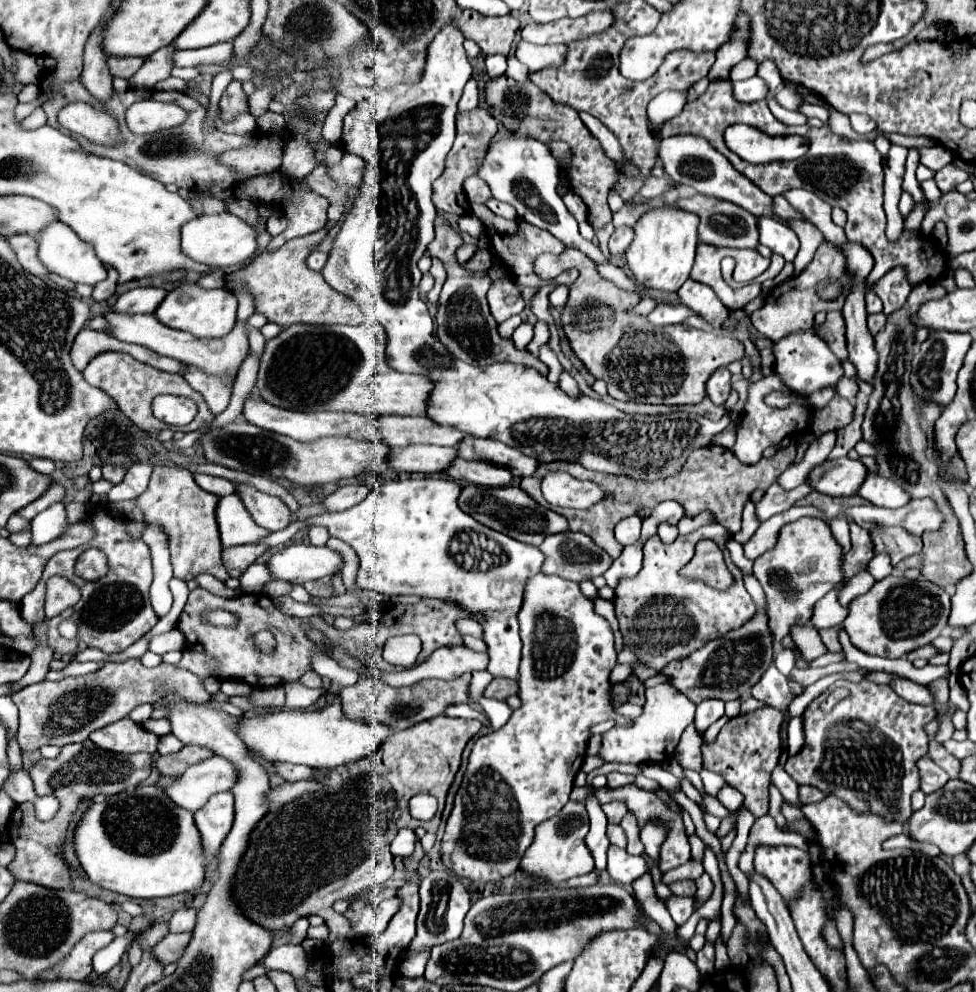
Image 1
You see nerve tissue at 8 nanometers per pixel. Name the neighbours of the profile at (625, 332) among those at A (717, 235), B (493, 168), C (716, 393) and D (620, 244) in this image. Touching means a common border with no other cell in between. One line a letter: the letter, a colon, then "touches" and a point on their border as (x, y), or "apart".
A: apart
B: touches (582, 253)
C: touches (710, 376)
D: apart

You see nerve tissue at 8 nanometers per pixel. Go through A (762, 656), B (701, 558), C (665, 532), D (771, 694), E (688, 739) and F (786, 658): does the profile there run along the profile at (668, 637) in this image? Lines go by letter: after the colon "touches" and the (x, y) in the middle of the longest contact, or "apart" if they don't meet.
A: touches (708, 642)
B: touches (701, 578)
C: touches (666, 542)
D: apart
E: apart
F: apart

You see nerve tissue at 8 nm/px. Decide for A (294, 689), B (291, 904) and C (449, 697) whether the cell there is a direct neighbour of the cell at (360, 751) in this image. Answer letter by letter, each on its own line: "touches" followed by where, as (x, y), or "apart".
A: touches (295, 708)
B: touches (365, 756)
C: touches (364, 721)

